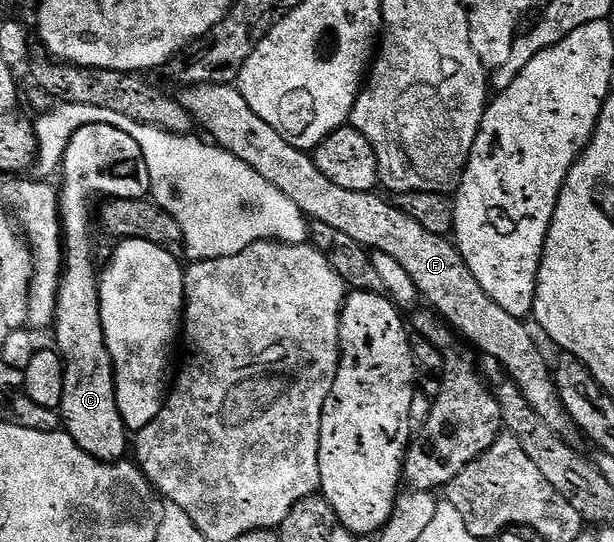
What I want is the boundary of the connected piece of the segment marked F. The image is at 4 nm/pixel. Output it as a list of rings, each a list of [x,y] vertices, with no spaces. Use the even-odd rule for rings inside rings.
[[[193,84],[185,87],[181,92],[184,93],[179,93],[179,102],[192,115],[193,121],[199,127],[201,124],[213,136],[209,137],[224,151],[234,154],[234,158],[246,162],[246,166],[250,166],[258,174],[262,174],[262,178],[266,178],[266,182],[270,182],[270,186],[282,190],[282,194],[286,194],[286,198],[290,198],[290,202],[294,202],[294,206],[298,206],[298,210],[302,210],[309,221],[334,226],[334,230],[339,230],[341,234],[347,234],[349,238],[354,238],[354,242],[358,242],[363,248],[372,252],[390,254],[390,258],[395,258],[402,265],[402,270],[406,270],[406,274],[410,274],[410,278],[414,278],[414,286],[418,286],[421,297],[425,301],[428,299],[433,304],[429,305],[453,329],[459,332],[460,328],[459,335],[461,337],[464,335],[470,343],[477,344],[485,352],[483,355],[487,359],[495,360],[501,369],[505,368],[508,371],[505,372],[507,379],[515,382],[518,390],[522,390],[526,402],[530,402],[530,406],[536,411],[538,418],[542,418],[542,422],[546,422],[546,426],[550,426],[555,432],[567,433],[567,428],[570,428],[568,413],[565,412],[560,395],[556,392],[556,382],[550,371],[550,364],[548,368],[548,360],[540,353],[535,338],[528,333],[527,323],[514,318],[514,314],[506,314],[506,310],[502,310],[502,306],[498,306],[498,302],[494,302],[494,298],[490,298],[490,294],[486,294],[486,290],[482,290],[482,286],[478,286],[478,278],[474,278],[474,274],[470,274],[470,266],[466,266],[460,249],[449,237],[430,234],[430,230],[426,230],[420,223],[414,222],[414,218],[410,218],[410,214],[406,214],[401,208],[396,207],[395,203],[388,201],[387,204],[376,192],[346,190],[343,186],[330,182],[330,178],[326,178],[326,174],[322,174],[322,170],[318,170],[315,159],[305,149],[290,146],[290,142],[286,142],[286,138],[282,138],[282,134],[278,134],[278,130],[274,130],[274,126],[262,122],[262,118],[258,118],[258,114],[254,114],[254,110],[250,110],[250,102],[246,102],[246,98],[242,98],[239,87],[230,84]]]

